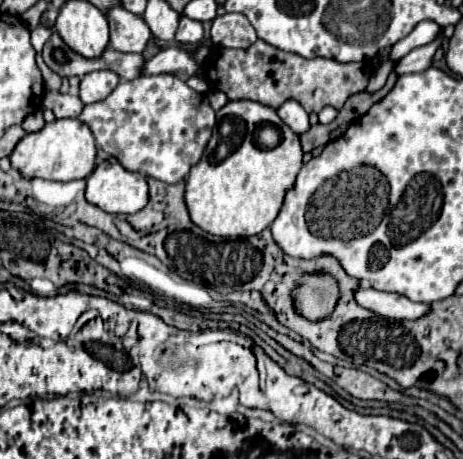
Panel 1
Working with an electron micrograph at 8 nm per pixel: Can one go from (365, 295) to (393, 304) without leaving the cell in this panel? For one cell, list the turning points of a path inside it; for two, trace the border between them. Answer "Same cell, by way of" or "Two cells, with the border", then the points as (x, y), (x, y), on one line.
Same cell, by way of (379, 301)

